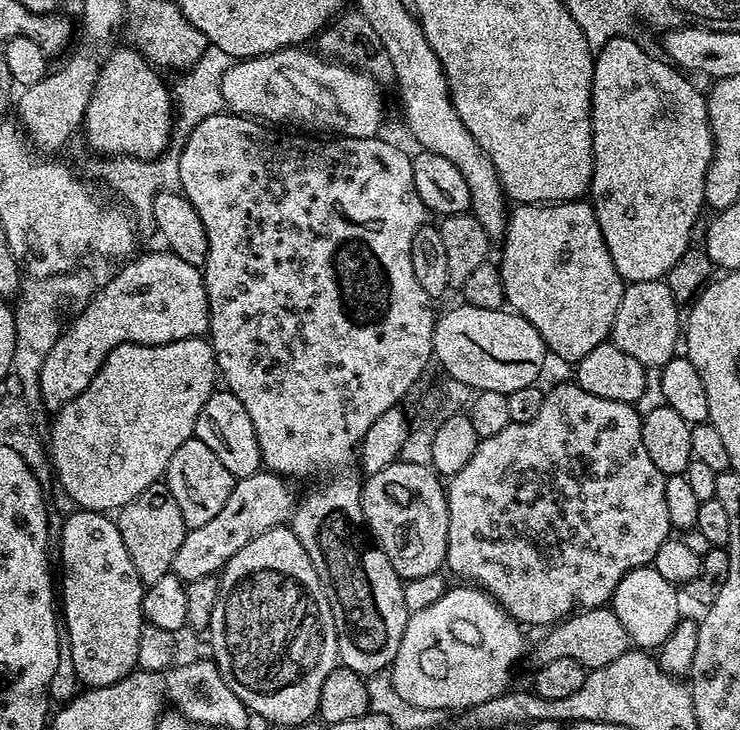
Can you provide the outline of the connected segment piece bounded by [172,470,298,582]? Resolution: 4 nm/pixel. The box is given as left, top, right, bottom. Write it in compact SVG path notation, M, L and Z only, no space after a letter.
M267 470L239 477L230 490L230 498L226 498L226 506L222 506L210 522L188 529L182 546L178 546L178 554L174 554L174 575L185 582L216 576L246 542L254 542L254 538L266 530L287 525L298 503L298 495L288 484L291 483L285 477Z

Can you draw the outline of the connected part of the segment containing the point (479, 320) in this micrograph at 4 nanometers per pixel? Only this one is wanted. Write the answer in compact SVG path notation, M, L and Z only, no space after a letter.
M460 302L457 308L449 312L440 312L436 321L436 329L432 335L432 351L435 363L440 363L445 368L451 379L465 383L476 392L486 390L498 390L510 393L514 390L522 390L522 386L530 386L539 381L540 371L544 368L544 356L549 355L548 347L544 345L544 339L522 318L518 313L495 308L494 310L482 310L478 306L467 302Z

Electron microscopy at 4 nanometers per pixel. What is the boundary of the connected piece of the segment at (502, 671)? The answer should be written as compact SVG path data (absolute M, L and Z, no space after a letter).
M460 586L464 588L449 587L446 594L442 594L442 598L438 598L438 602L434 602L434 606L428 607L427 610L418 610L409 615L406 622L406 630L402 634L402 646L398 646L398 654L394 658L390 669L393 678L394 689L398 690L398 695L406 702L410 702L413 706L425 707L431 710L467 710L478 706L482 702L490 702L490 698L498 698L503 692L509 691L512 680L512 671L516 668L516 663L520 660L520 655L524 652L524 636L521 625L517 624L507 612L504 611L499 600L494 596L489 596L483 588L479 586Z

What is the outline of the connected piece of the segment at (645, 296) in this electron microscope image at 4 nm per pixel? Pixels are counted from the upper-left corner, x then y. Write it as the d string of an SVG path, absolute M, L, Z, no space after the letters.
M664 280L628 284L622 294L622 302L618 302L618 314L614 318L610 340L618 346L618 350L626 350L630 358L638 358L645 368L661 369L666 362L670 362L678 352L676 343L682 340L682 308L676 302L670 286Z

